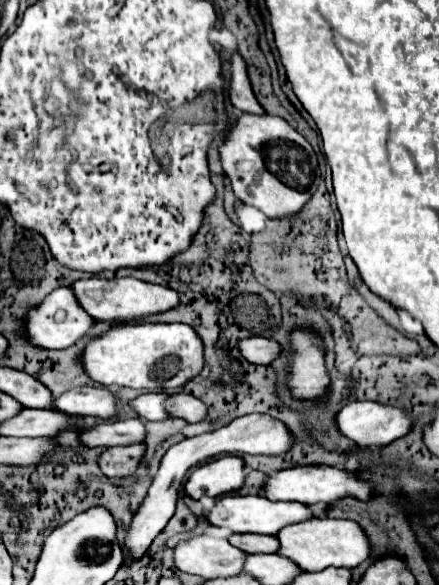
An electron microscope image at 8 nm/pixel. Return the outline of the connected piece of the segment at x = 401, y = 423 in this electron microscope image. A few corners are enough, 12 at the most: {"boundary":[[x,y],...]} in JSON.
{"boundary":[[349,402],[337,430],[359,448],[409,432],[411,414],[377,402]]}

